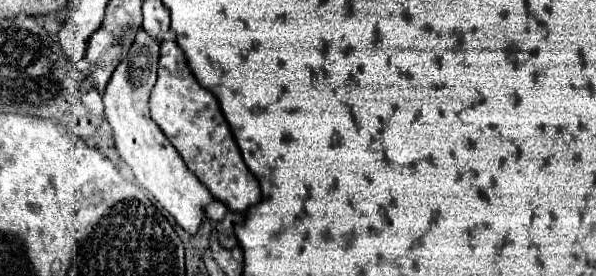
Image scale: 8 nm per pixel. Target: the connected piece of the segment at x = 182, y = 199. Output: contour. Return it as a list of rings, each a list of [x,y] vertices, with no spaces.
[[[139,29],[131,51],[117,65],[107,83],[103,95],[105,117],[113,127],[117,151],[121,159],[133,169],[139,185],[143,185],[161,203],[161,207],[171,213],[171,217],[185,229],[185,233],[195,235],[207,219],[205,207],[213,203],[213,197],[185,167],[183,159],[177,155],[177,149],[169,143],[169,139],[165,139],[161,129],[149,117],[149,93],[157,79],[157,57],[159,43]]]

